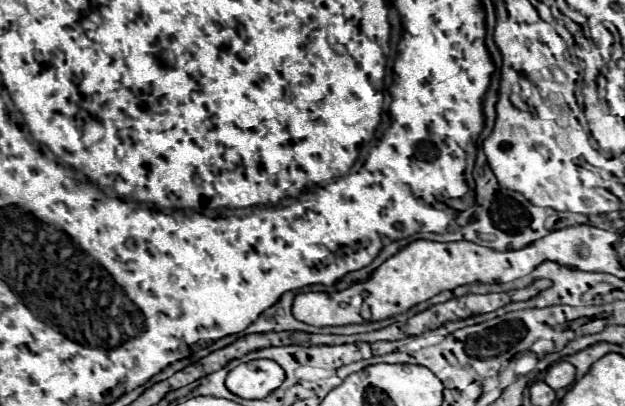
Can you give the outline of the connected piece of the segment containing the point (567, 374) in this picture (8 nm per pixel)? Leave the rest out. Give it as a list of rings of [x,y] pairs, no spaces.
[[[558,361],[552,367],[548,367],[548,373],[544,377],[544,381],[552,387],[552,389],[562,389],[574,383],[574,365],[570,365],[568,361]]]

